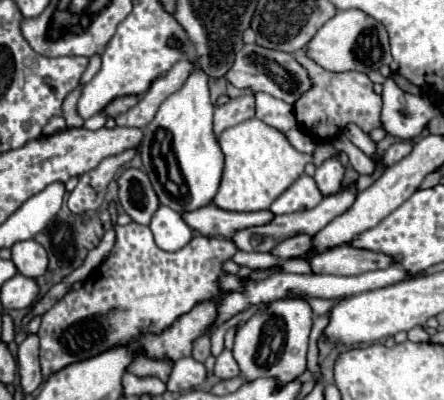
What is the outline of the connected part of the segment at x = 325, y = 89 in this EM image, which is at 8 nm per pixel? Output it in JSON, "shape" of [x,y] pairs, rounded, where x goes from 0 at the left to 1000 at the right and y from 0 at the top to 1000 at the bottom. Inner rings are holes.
{"shape":[[[671,125],[667,145],[671,155],[680,155],[680,165],[689,165],[689,175],[698,175],[698,195],[707,195],[707,225],[698,225],[698,235],[685,235],[662,260],[667,305],[676,320],[707,335],[716,355],[730,355],[730,350],[752,350],[766,335],[766,325],[788,305],[806,310],[820,330],[833,330],[856,315],[860,245],[838,225],[838,205],[824,185],[806,185],[806,180],[752,185],[725,175],[725,165],[707,165],[707,155],[689,145],[685,125]]]}

